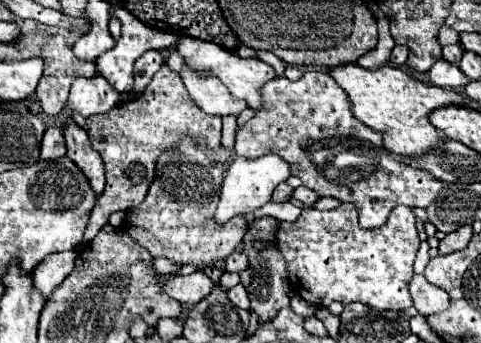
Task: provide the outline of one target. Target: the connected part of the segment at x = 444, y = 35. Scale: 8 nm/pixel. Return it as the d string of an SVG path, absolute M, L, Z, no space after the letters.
M442 26L440 32L438 32L438 42L440 42L440 46L448 46L448 44L460 42L460 38L458 38L458 32L456 30L452 30L448 26Z

